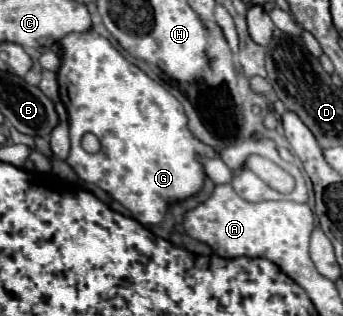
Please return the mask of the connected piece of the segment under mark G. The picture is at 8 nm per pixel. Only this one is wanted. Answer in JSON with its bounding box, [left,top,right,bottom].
[57,31,215,225]

